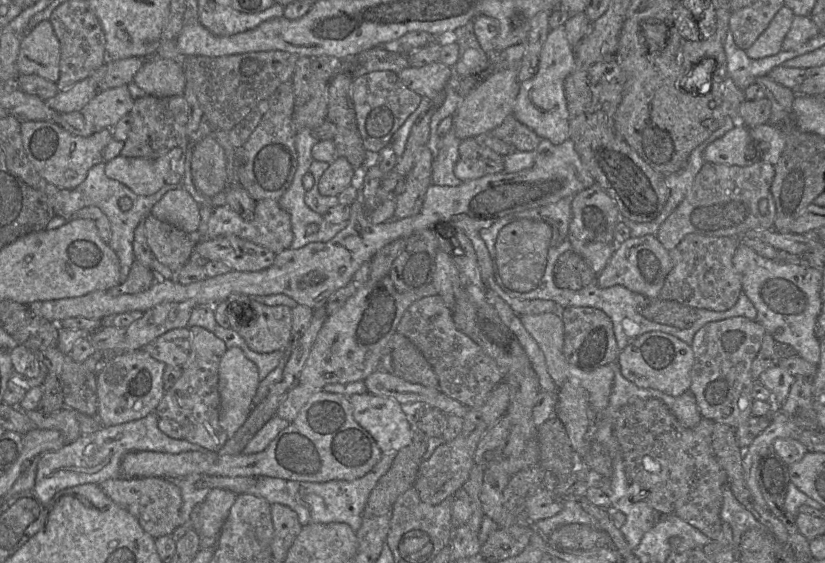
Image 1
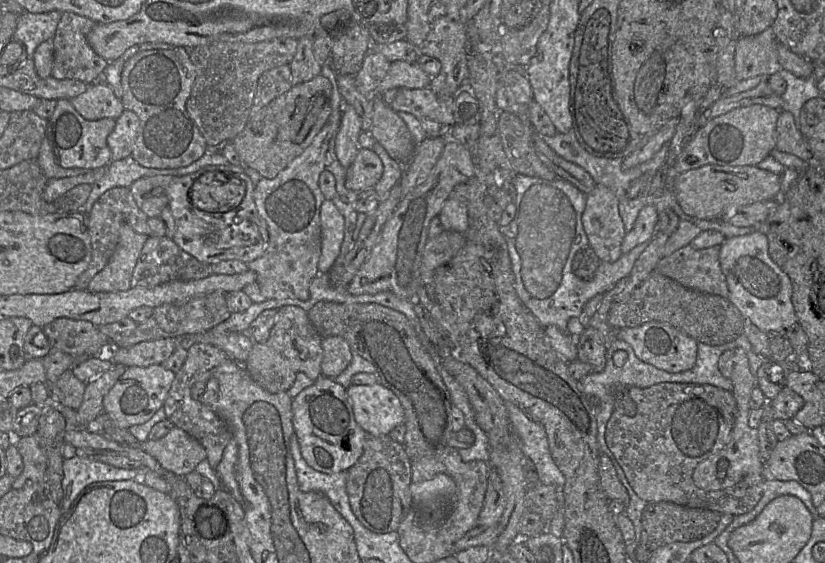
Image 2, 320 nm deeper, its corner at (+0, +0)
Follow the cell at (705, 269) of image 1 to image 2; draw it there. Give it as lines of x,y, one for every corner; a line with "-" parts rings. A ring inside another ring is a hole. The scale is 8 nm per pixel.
689,244
662,257
656,271
688,289
729,298
719,255
720,246
695,249

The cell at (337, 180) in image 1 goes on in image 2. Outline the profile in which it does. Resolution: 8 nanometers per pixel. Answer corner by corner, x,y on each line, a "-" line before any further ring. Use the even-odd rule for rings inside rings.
360,148
352,164
346,169
345,186
359,193
373,188
383,173
383,164
371,149

